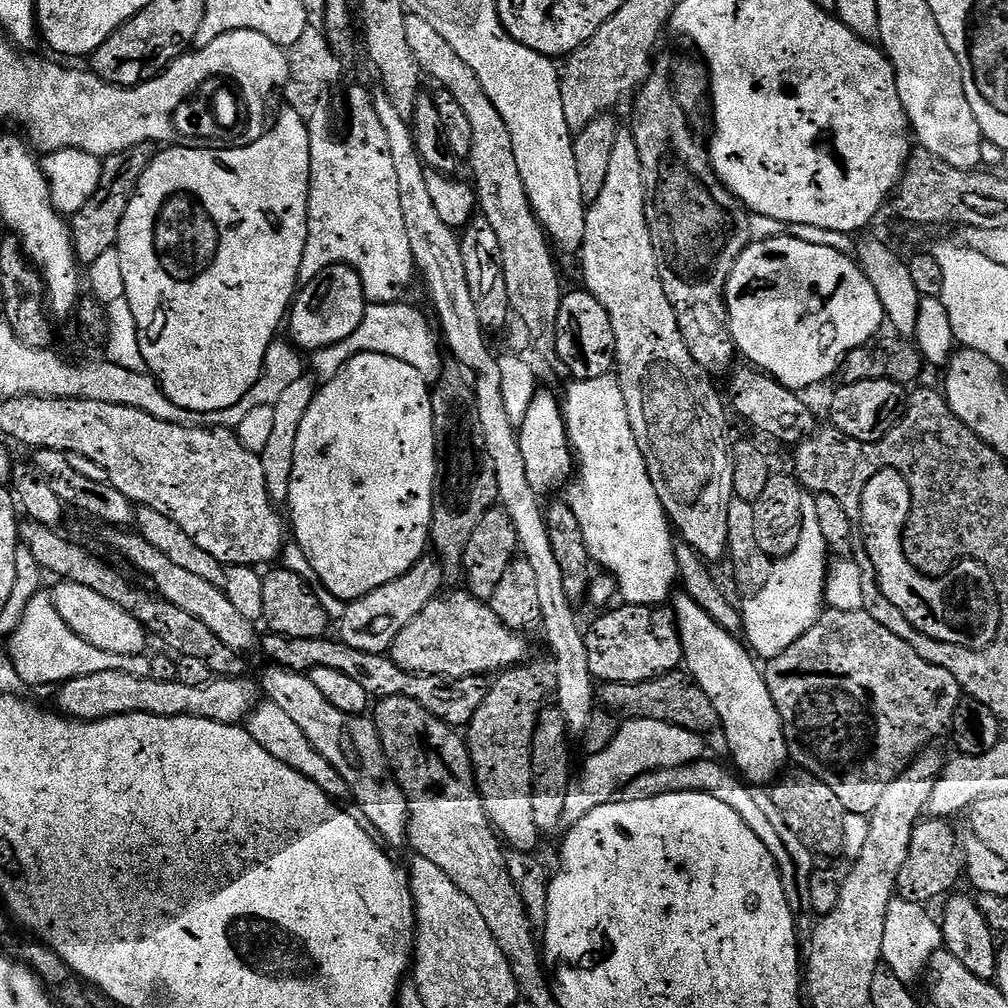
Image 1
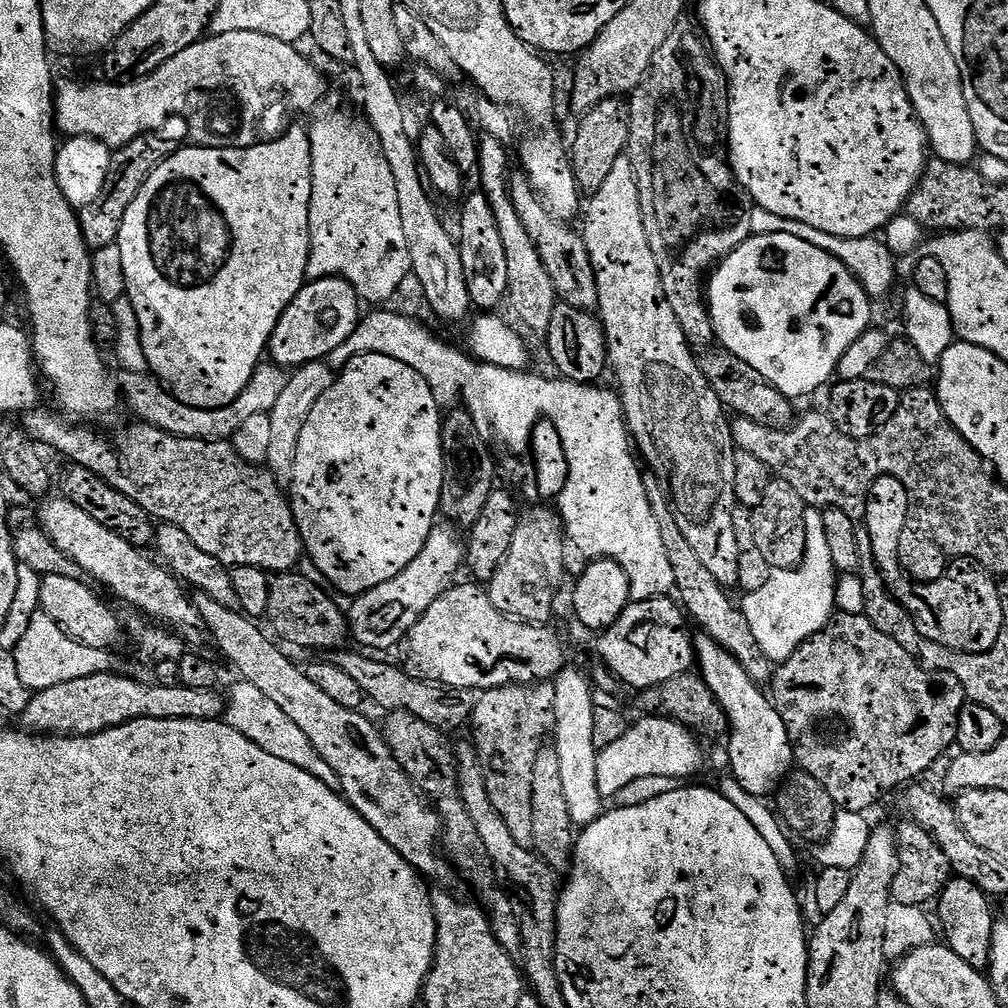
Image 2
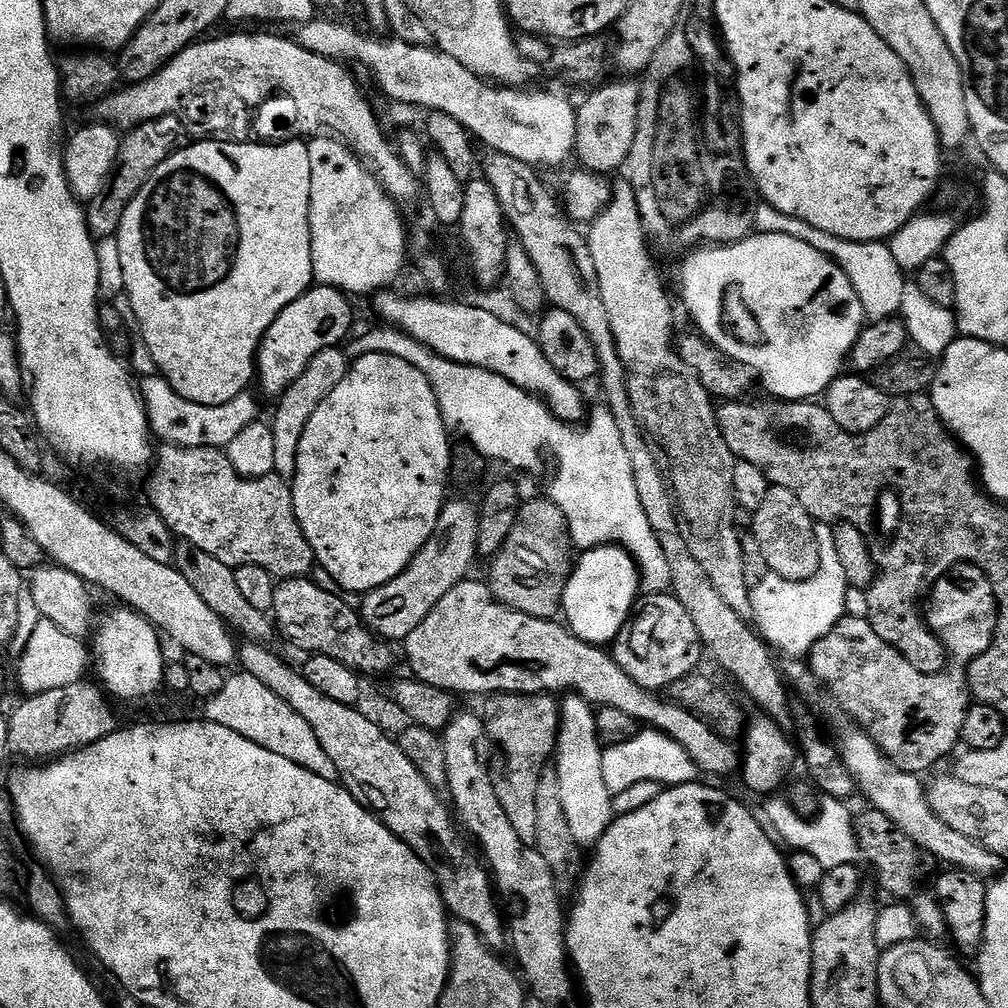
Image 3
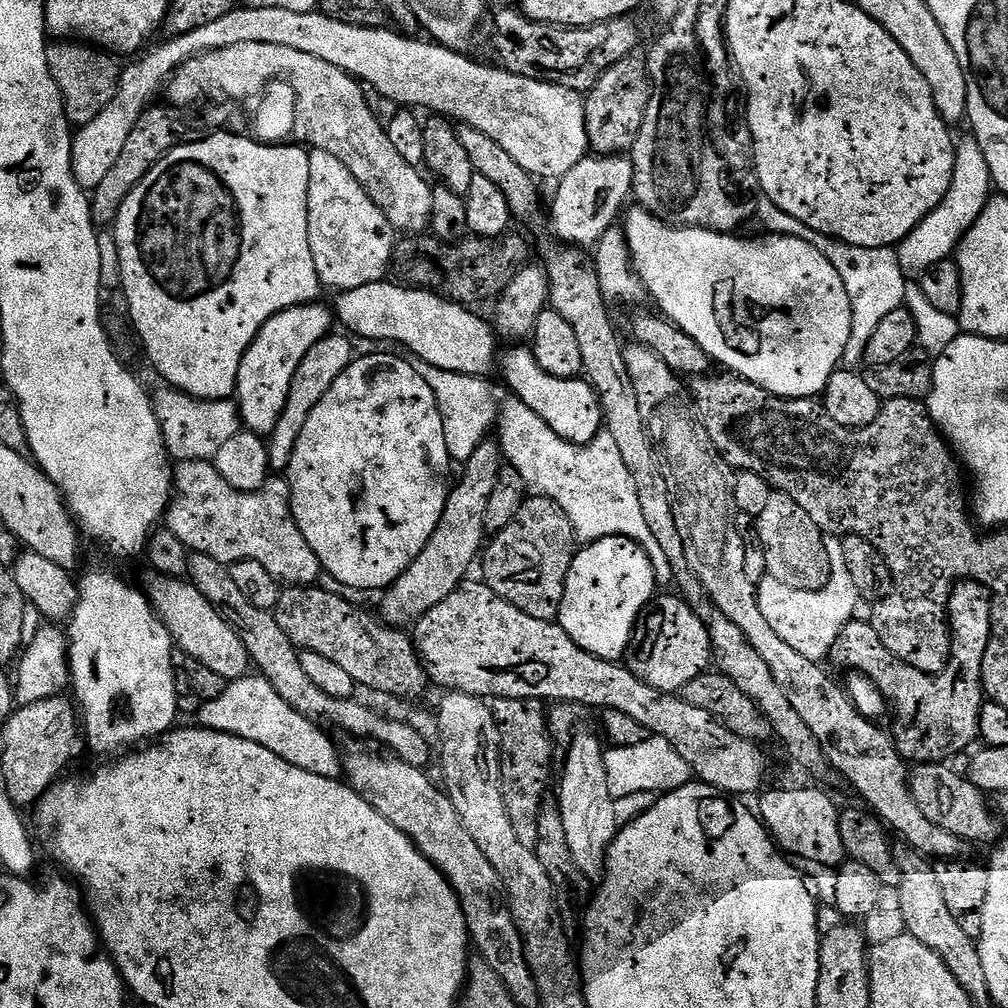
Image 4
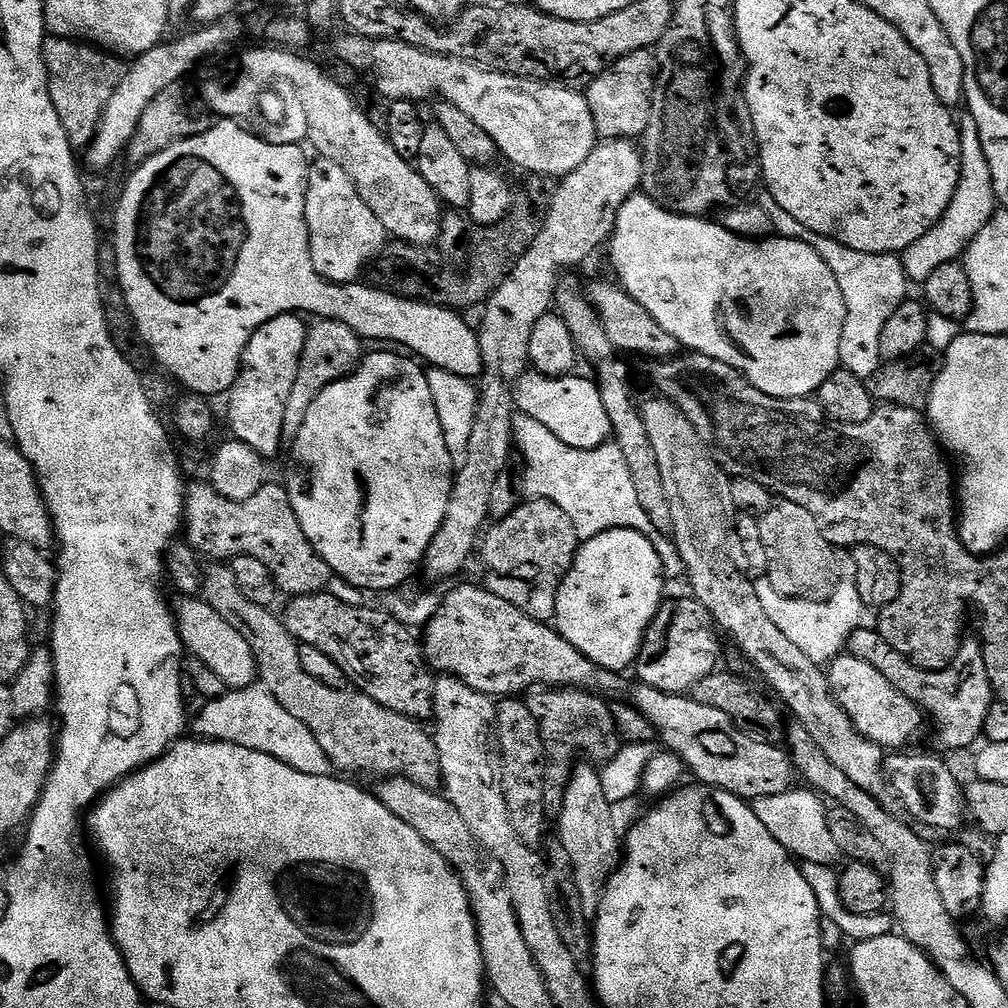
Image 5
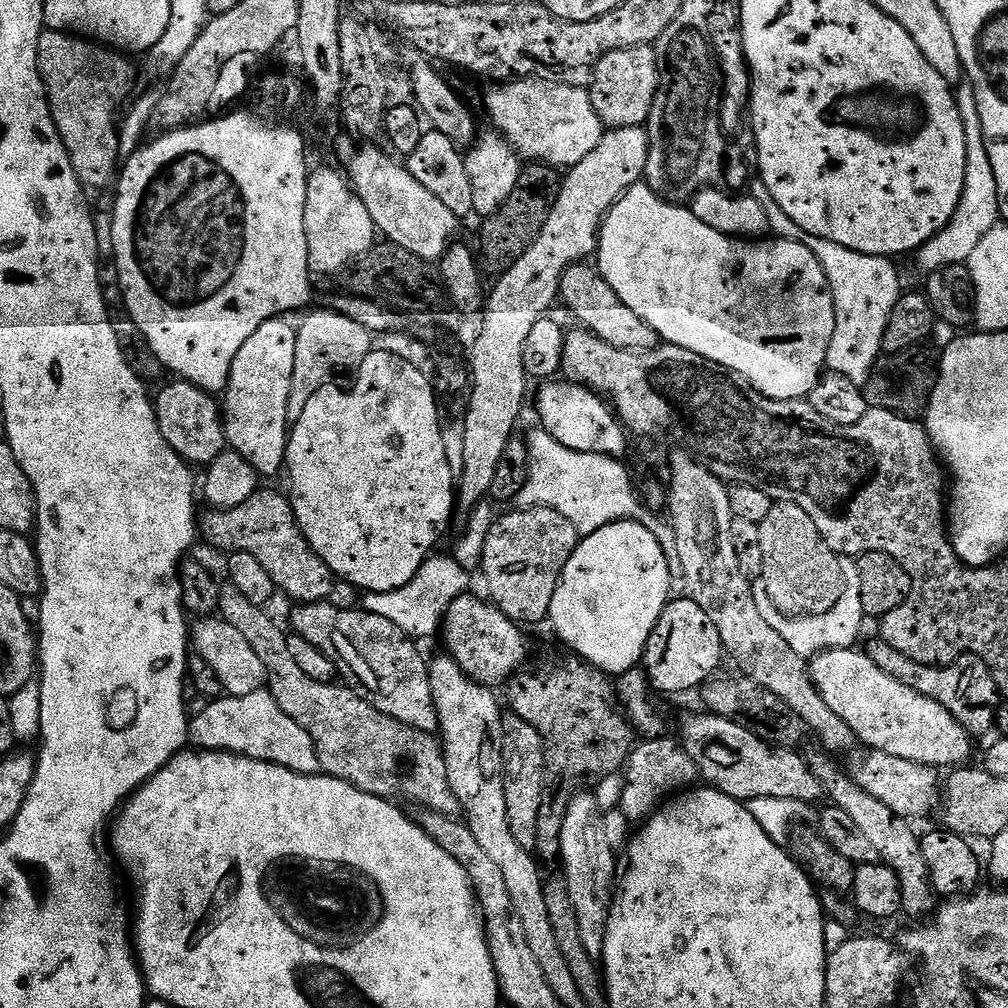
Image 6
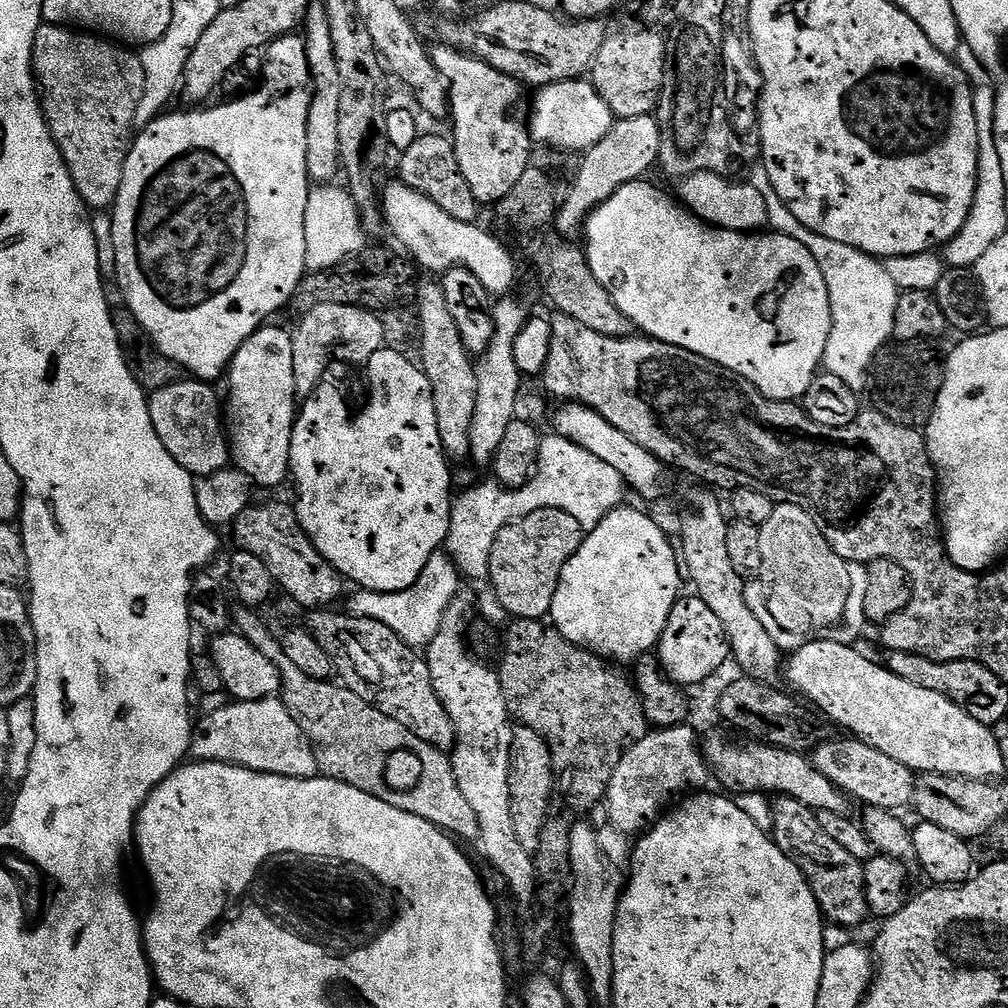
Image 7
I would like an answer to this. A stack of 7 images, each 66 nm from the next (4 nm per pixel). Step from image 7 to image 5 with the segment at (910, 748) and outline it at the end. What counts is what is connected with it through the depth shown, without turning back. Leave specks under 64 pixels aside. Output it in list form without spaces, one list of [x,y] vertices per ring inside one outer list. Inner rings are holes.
[[[841,654],[827,665],[828,685],[842,710],[866,739],[885,750],[904,750],[920,732],[920,723],[926,716],[910,698],[906,698],[870,662],[851,654]]]

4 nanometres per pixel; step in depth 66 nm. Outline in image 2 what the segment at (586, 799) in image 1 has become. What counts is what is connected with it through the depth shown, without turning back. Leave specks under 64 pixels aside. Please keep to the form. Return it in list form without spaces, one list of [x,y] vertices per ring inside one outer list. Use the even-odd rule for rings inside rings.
[[[648,714],[640,719],[644,720],[638,721],[637,724],[635,721],[628,727],[626,734],[622,734],[622,738],[618,738],[618,742],[614,742],[614,746],[599,749],[596,757],[596,770],[598,774],[598,790],[601,797],[610,798],[614,794],[618,794],[618,790],[622,790],[622,786],[626,786],[629,782],[634,782],[634,778],[669,776],[677,780],[677,782],[684,782],[687,781],[684,780],[687,776],[692,776],[700,767],[705,767],[705,749],[703,747],[700,749],[701,741],[688,729],[659,714]]]

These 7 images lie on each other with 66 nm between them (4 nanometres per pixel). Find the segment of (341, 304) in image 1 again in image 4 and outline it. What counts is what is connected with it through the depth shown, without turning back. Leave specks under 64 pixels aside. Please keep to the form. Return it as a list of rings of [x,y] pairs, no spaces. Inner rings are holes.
[[[313,302],[282,310],[264,323],[262,330],[246,350],[236,379],[234,399],[240,410],[241,425],[247,431],[258,434],[261,438],[271,437],[286,406],[290,382],[294,382],[294,374],[298,374],[298,366],[302,366],[302,358],[310,354],[310,346],[333,331],[332,320],[334,324],[334,312],[329,305],[327,308],[324,302]]]

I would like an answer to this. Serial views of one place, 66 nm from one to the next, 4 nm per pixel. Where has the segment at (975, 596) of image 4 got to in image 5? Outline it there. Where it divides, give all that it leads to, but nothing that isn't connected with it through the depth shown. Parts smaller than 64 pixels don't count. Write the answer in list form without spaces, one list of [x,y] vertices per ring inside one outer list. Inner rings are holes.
[[[857,628],[849,637],[846,648],[851,655],[870,662],[870,666],[877,668],[891,684],[895,684],[901,694],[917,704],[929,721],[936,723],[938,747],[956,752],[959,748],[970,747],[976,739],[981,739],[986,710],[990,710],[994,702],[994,693],[986,670],[984,648],[979,639],[963,639],[952,664],[940,672],[927,672],[914,666],[905,656],[898,654],[898,650],[882,640],[879,631],[870,628]]]

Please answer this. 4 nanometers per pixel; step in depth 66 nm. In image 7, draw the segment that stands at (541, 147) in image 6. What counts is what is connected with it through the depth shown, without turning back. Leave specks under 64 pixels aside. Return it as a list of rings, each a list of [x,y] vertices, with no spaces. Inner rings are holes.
[[[587,79],[563,80],[557,84],[545,84],[539,89],[536,105],[532,108],[530,135],[537,145],[549,144],[564,152],[583,154],[602,142],[610,134],[614,117],[610,106],[602,102],[596,87]]]

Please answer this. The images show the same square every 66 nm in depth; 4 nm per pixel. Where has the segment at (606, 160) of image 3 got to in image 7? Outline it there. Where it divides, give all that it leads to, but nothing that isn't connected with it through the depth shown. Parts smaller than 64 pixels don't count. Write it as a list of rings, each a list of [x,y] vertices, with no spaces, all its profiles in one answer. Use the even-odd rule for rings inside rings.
[[[644,30],[648,32],[616,32],[613,31],[607,38],[606,42],[602,42],[602,50],[598,50],[596,61],[593,62],[590,69],[590,82],[598,90],[598,94],[602,98],[602,102],[606,102],[606,106],[610,106],[613,117],[616,120],[625,120],[626,118],[638,118],[639,116],[651,116],[655,113],[657,104],[660,103],[660,92],[664,88],[664,72],[668,68],[668,41],[662,35],[659,36],[659,31]]]

